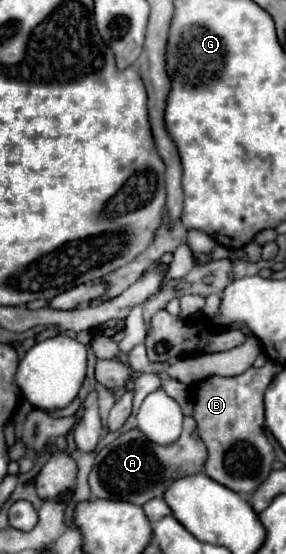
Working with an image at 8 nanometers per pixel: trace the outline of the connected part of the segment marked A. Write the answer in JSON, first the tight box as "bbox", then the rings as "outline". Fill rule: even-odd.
{"bbox":[89,416,207,506],"outline":[[[191,416],[185,418],[181,438],[171,446],[159,446],[143,436],[143,432],[129,430],[109,446],[97,452],[93,470],[89,474],[89,488],[95,498],[105,500],[125,500],[143,506],[151,498],[161,498],[165,488],[179,476],[195,474],[203,470],[207,458],[207,448],[203,440],[195,432],[195,420]],[[153,478],[153,486],[151,486]]]}

